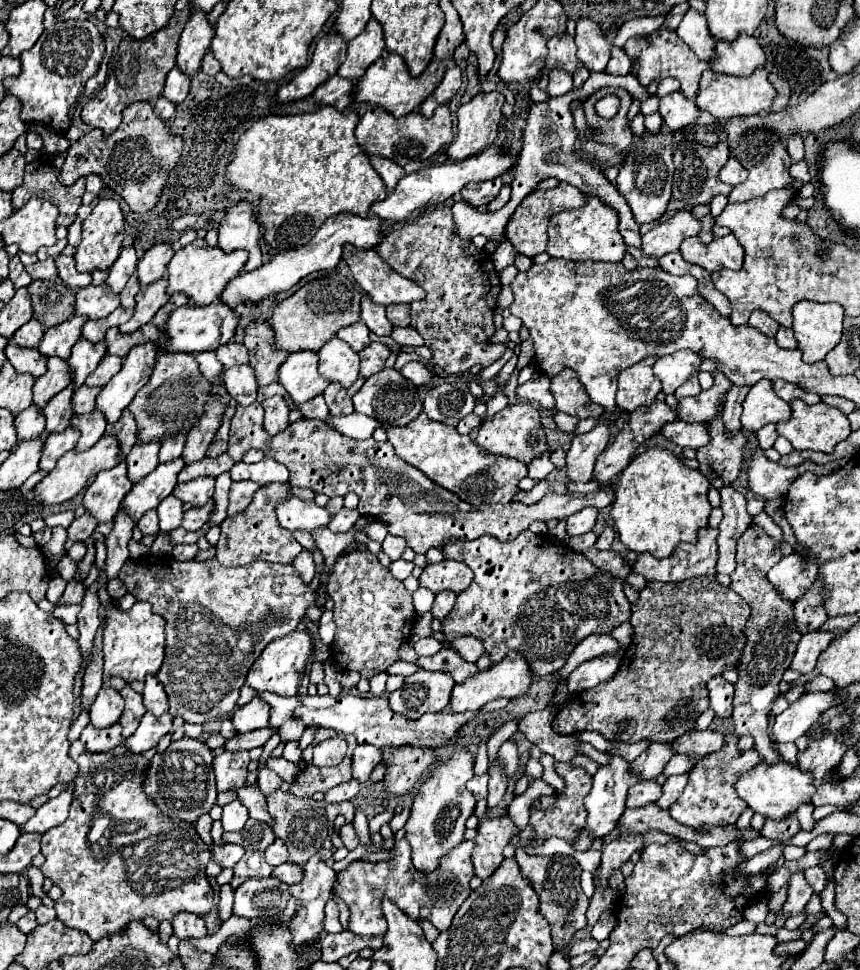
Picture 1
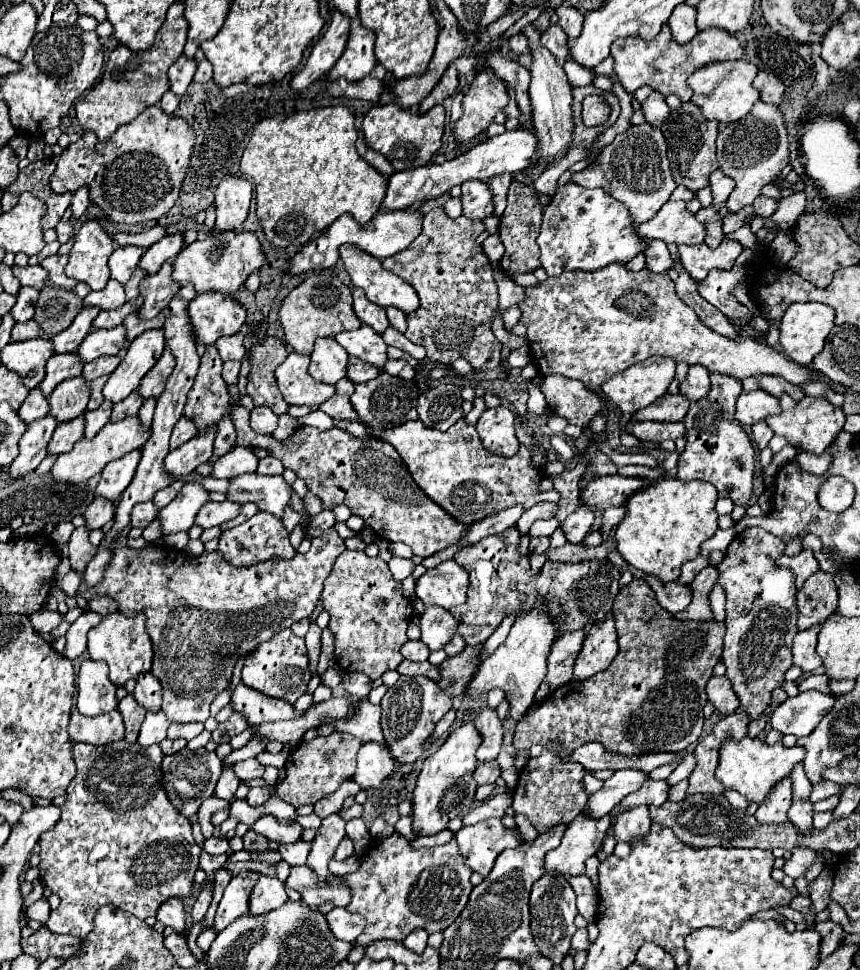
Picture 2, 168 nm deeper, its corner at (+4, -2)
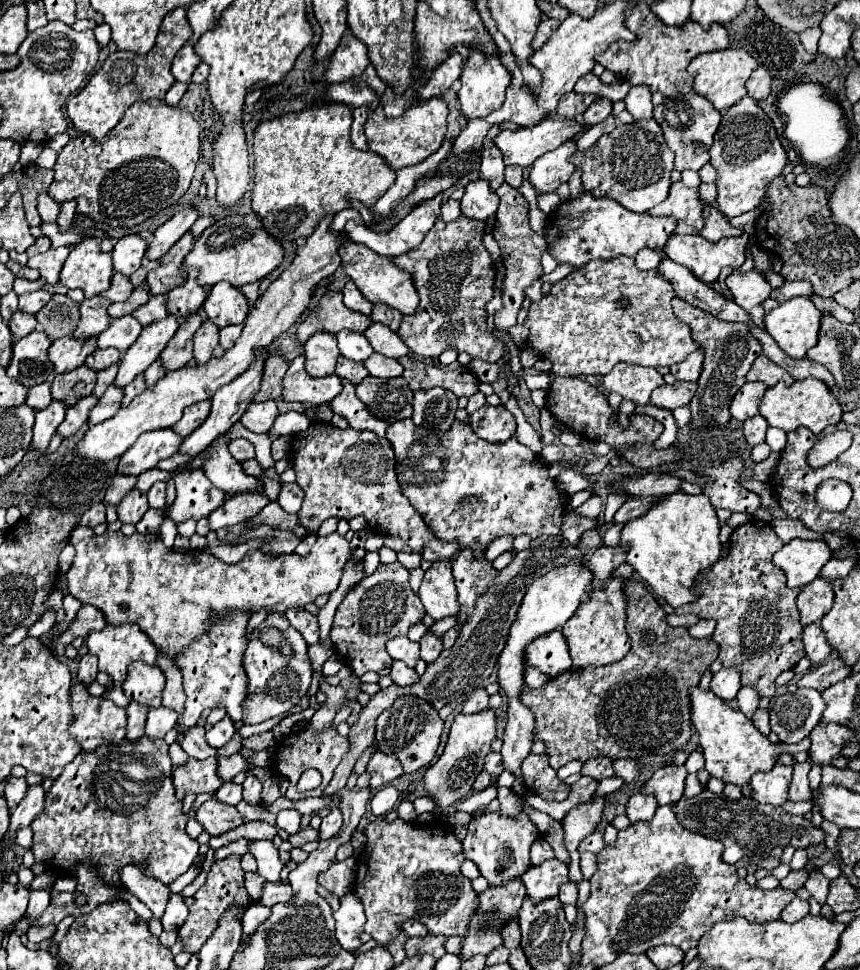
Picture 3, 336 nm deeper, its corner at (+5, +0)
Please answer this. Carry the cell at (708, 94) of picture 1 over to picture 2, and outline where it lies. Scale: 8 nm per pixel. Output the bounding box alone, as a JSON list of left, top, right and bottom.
[688,60,760,122]

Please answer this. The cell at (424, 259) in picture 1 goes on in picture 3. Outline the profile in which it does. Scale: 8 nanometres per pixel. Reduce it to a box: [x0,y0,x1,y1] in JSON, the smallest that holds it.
[393,216,504,363]

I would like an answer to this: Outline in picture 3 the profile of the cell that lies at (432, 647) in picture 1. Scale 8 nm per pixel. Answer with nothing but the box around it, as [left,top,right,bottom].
[387,636,419,668]

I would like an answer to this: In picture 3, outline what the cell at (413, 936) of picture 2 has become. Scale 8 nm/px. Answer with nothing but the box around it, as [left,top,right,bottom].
[403,920,427,936]

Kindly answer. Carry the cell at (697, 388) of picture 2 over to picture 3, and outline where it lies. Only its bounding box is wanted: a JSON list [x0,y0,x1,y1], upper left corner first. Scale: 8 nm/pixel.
[671,348,703,382]

